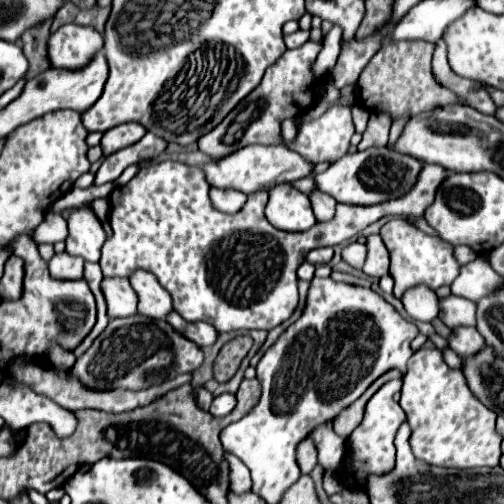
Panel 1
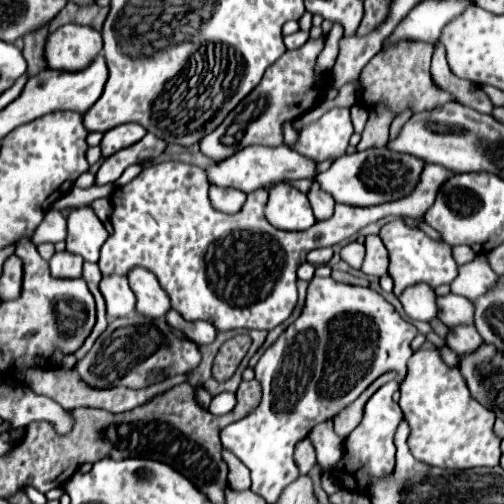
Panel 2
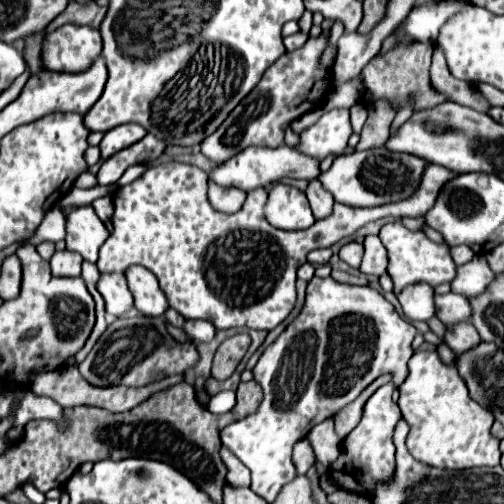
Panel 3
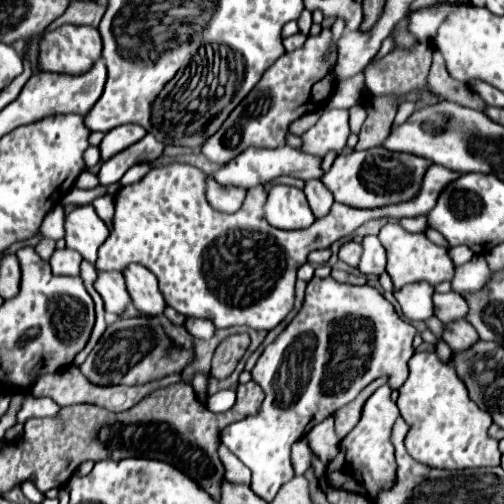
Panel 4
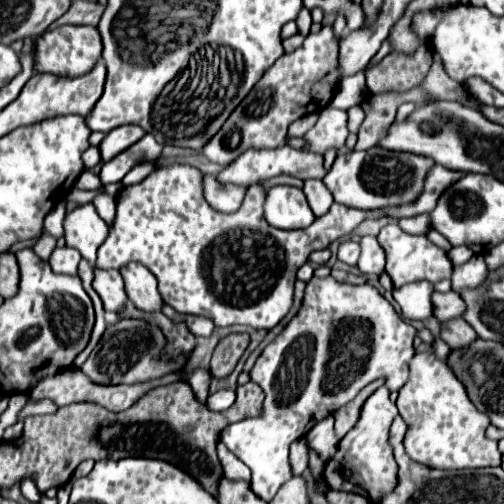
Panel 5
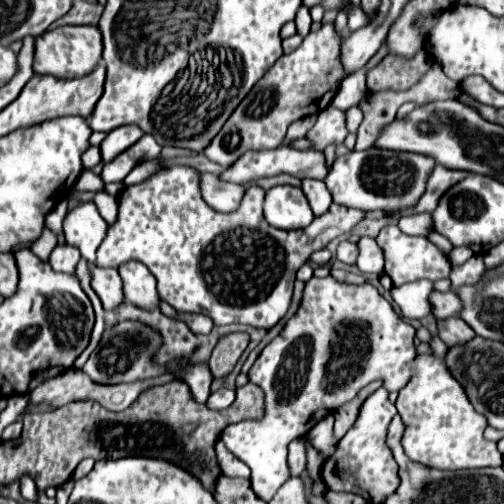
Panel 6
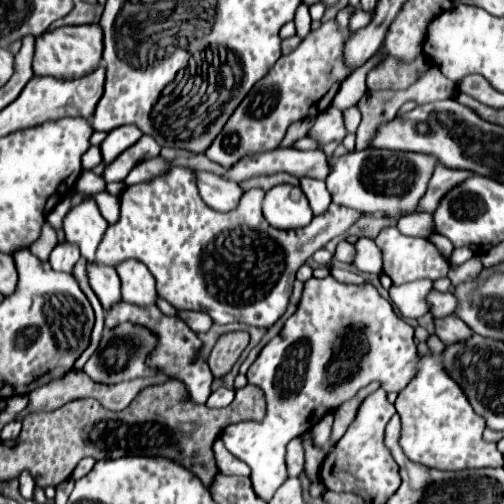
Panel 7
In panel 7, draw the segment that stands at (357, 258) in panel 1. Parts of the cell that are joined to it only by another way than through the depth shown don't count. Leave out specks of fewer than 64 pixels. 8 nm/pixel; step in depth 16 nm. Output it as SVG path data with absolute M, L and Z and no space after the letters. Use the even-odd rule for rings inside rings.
M342 240L342 242L338 244L338 248L336 248L336 260L352 264L352 262L354 262L354 256L356 256L356 252L354 252L354 250L356 250L356 248L354 248L354 244L352 244L352 242Z

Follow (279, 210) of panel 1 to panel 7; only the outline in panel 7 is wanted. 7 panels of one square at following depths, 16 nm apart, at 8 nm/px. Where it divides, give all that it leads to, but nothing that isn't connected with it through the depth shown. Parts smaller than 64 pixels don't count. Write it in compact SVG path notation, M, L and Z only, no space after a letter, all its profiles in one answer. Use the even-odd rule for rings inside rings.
M278 184L270 188L264 196L262 210L268 224L280 230L304 228L314 218L304 192L290 184Z

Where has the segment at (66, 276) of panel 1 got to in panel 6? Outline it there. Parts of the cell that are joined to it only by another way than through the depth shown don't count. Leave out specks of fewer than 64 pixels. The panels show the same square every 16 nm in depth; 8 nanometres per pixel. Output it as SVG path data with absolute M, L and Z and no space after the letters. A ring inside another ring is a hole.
M64 244L64 246L56 246L52 256L50 256L50 266L54 272L64 272L64 274L76 274L76 264L80 260L80 252L76 252L76 248Z

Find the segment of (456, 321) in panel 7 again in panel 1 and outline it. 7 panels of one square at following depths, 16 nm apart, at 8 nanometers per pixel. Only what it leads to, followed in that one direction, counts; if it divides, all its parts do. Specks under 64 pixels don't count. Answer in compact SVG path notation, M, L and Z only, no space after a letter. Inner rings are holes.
M458 328L452 332L448 342L450 342L450 348L462 358L476 356L478 352L484 350L484 344L486 344L482 334L476 328Z

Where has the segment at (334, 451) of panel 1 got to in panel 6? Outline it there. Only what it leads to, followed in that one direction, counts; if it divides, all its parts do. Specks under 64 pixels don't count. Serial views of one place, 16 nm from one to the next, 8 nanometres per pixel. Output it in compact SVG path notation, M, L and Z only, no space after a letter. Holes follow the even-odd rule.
M330 414L324 420L320 420L306 436L310 440L310 444L322 454L324 460L328 460L328 456L332 456L332 452L336 450L336 444L338 444L338 440L334 438L334 432L332 432L332 426L334 426L334 416Z

